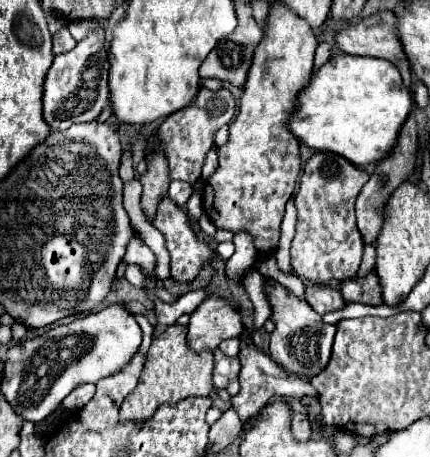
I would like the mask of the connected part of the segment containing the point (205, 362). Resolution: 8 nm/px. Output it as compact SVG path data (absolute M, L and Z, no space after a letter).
M171 325L159 337L151 341L151 347L145 357L139 385L127 395L119 409L119 421L147 421L155 415L159 405L175 405L187 397L207 397L213 389L211 371L213 371L213 353L201 351L193 353L185 341L185 327Z

